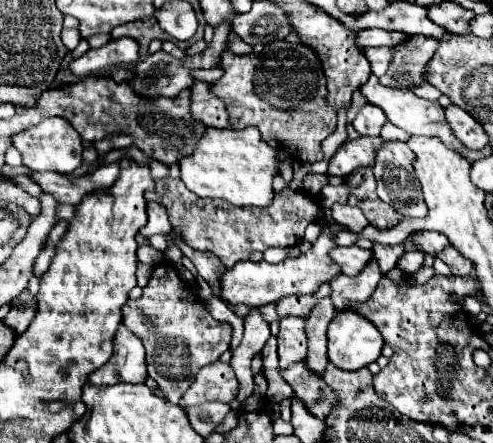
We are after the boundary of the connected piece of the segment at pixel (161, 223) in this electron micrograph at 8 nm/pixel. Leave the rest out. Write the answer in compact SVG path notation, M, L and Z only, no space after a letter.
M148 203L146 211L148 211L148 223L140 231L144 237L152 237L152 235L158 235L158 233L168 235L172 231L172 225L168 221L164 205L160 205L160 203Z

